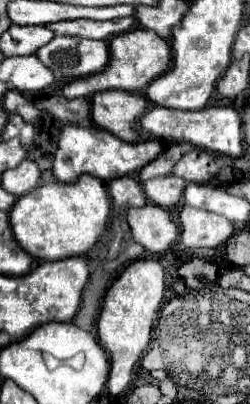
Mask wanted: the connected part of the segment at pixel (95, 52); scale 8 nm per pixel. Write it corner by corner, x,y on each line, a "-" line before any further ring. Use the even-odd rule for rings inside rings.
55,35
35,55
45,67
53,69
55,75
77,79
93,75
107,65
109,45
107,41

